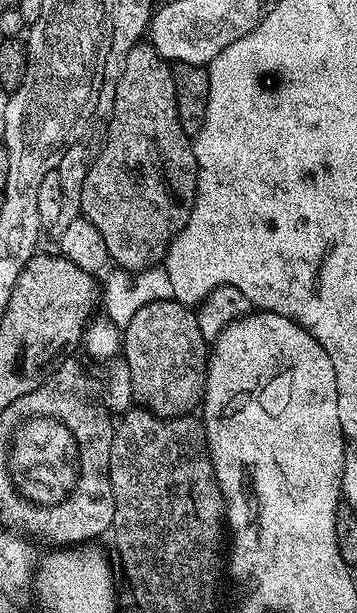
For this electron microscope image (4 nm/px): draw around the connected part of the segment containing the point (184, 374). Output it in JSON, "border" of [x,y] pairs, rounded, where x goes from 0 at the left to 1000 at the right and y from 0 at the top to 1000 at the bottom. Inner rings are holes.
{"border":[[[443,491],[440,494],[406,494],[373,520],[339,538],[339,581],[361,592],[361,612],[373,618],[373,644],[378,646],[375,659],[381,662],[415,667],[429,677],[443,680],[518,680],[543,675],[566,662],[569,646],[580,636],[580,591],[585,587],[585,560],[563,546],[563,533],[546,519],[549,506],[532,498],[510,498],[504,491]]]}

